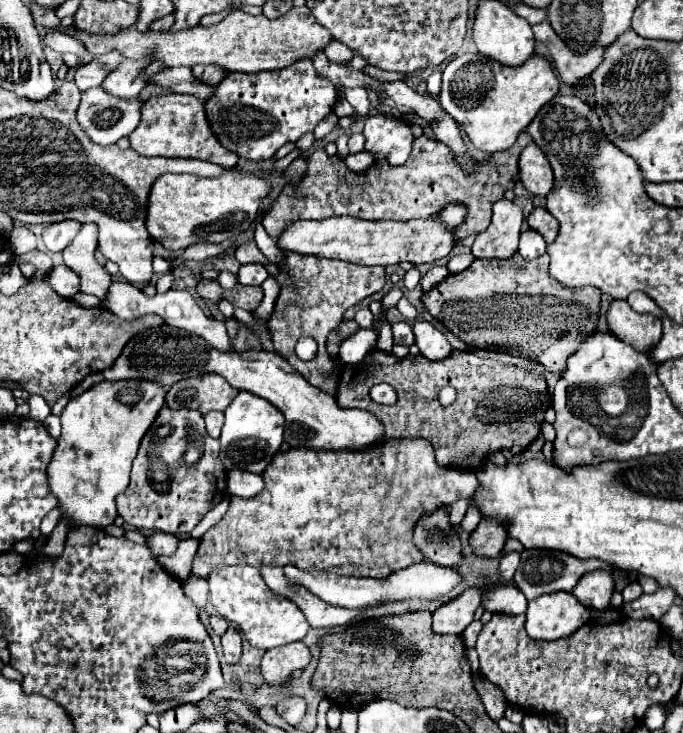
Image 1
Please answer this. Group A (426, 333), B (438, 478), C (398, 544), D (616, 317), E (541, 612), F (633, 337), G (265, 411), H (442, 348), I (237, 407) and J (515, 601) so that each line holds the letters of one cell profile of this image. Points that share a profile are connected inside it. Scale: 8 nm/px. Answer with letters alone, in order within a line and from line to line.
A H
B C
D F
E
G I
J

